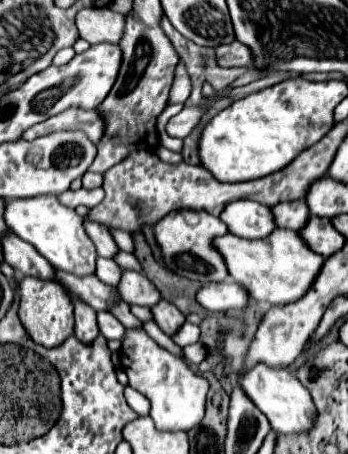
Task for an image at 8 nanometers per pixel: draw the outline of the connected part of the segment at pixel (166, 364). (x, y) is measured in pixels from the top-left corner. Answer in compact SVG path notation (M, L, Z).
M127 329L121 347L121 363L129 377L129 385L149 397L151 419L159 431L189 431L201 423L201 417L205 417L209 381L203 375L197 375L183 359L177 359L159 347L143 329Z

